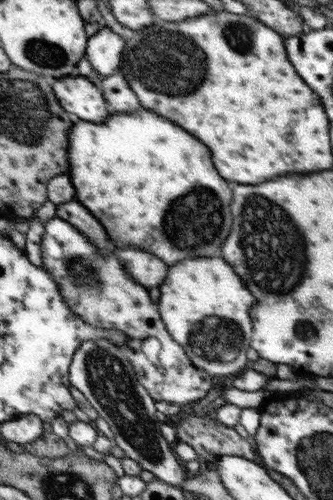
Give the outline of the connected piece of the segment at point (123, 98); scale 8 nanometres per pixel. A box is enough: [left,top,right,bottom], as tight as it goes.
[101,71,140,113]

